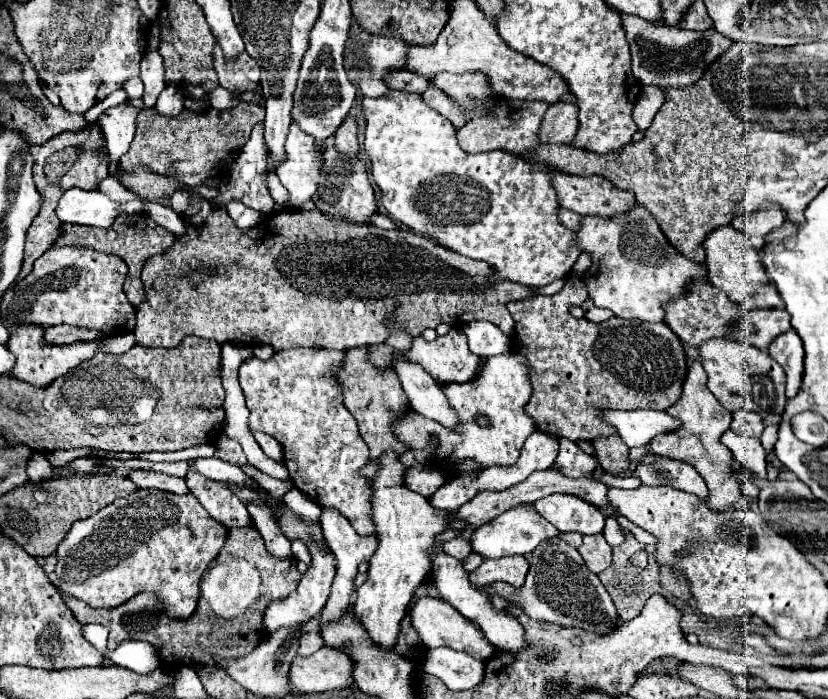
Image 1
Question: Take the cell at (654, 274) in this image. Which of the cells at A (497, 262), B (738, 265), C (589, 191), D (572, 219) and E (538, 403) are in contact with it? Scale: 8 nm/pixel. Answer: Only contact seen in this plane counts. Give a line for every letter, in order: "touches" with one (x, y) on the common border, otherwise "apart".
A: touches (577, 242)
B: touches (706, 270)
C: touches (611, 217)
D: touches (580, 224)
E: touches (637, 319)

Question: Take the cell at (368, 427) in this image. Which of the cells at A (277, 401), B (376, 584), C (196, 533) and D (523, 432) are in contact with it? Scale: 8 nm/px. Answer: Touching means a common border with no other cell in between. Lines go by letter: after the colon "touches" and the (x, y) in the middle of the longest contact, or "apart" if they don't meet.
A: touches (348, 409)
B: touches (385, 452)
C: apart
D: touches (395, 432)

